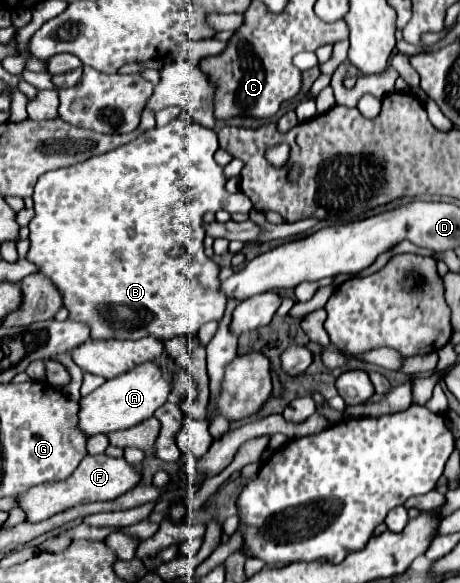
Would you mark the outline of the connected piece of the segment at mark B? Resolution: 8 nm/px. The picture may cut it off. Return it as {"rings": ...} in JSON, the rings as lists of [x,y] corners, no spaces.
{"rings":[[[182,112],[170,124],[166,124],[162,128],[156,126],[156,128],[140,134],[130,144],[124,144],[124,146],[120,146],[116,150],[110,150],[106,154],[92,156],[84,162],[78,162],[78,164],[72,164],[68,168],[60,168],[60,170],[54,170],[54,172],[46,172],[44,176],[40,176],[40,180],[34,188],[34,196],[32,196],[36,216],[28,226],[30,228],[30,242],[32,242],[30,252],[28,252],[28,260],[38,264],[40,272],[44,276],[48,276],[58,286],[58,290],[64,296],[64,306],[70,310],[70,320],[88,324],[90,326],[90,336],[94,340],[106,340],[106,338],[140,340],[144,336],[154,336],[158,340],[168,340],[168,338],[174,338],[174,336],[194,336],[204,322],[218,320],[224,314],[226,296],[220,292],[220,278],[218,278],[220,266],[204,254],[202,216],[204,216],[204,212],[218,212],[218,210],[250,212],[252,204],[242,192],[228,194],[224,190],[226,178],[222,174],[222,166],[218,166],[216,160],[214,160],[216,150],[218,150],[216,132],[196,124],[196,120],[192,120],[192,116],[188,116],[188,112]]]}

